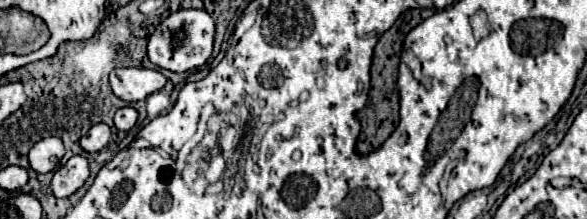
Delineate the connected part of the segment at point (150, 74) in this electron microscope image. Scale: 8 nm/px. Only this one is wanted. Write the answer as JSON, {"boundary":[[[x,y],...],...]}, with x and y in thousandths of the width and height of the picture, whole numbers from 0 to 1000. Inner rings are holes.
{"boundary":[[[220,306],[220,315],[193,315],[186,342],[193,425],[216,461],[247,461],[257,425],[278,406],[281,352],[264,315],[240,315],[240,306]]]}

